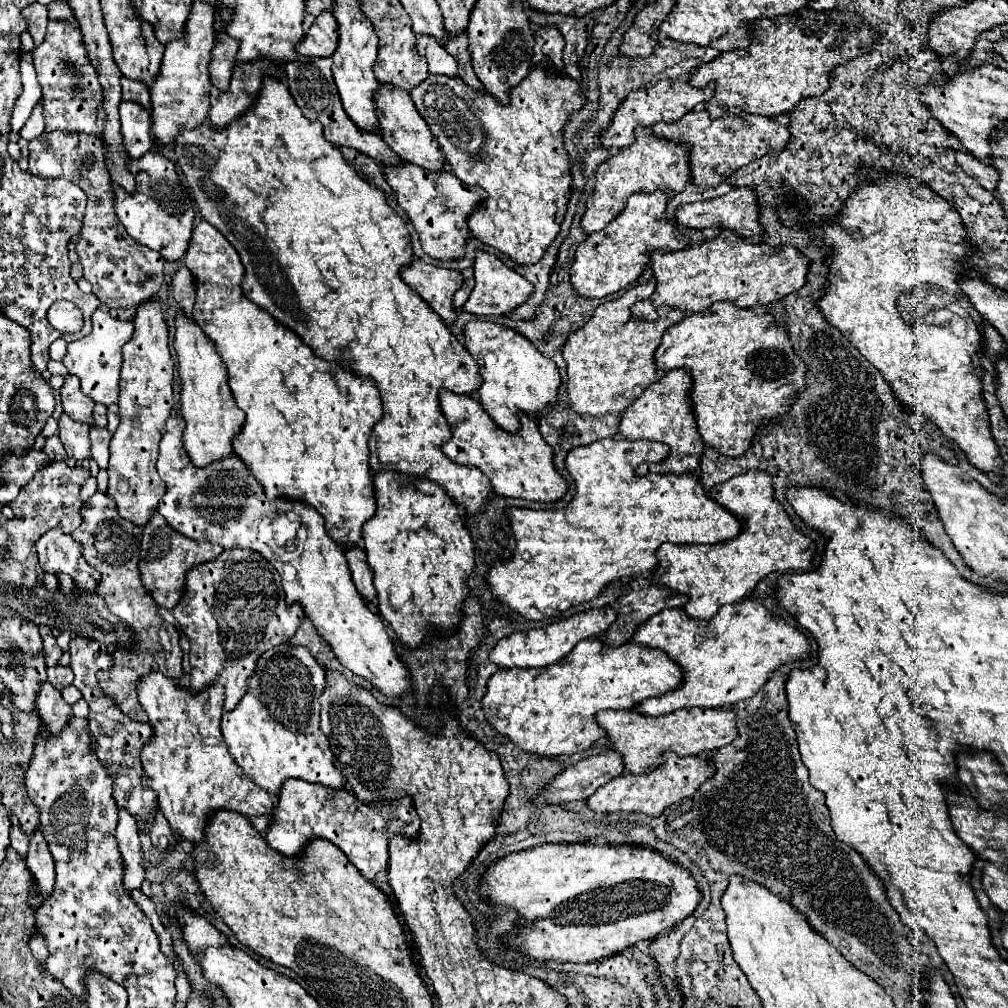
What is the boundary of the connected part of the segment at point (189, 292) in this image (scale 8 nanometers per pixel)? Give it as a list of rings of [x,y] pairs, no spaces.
[[[180,268],[172,280],[172,296],[178,302],[180,310],[186,314],[186,318],[192,318],[192,306],[196,300],[196,286],[194,278],[188,268]]]

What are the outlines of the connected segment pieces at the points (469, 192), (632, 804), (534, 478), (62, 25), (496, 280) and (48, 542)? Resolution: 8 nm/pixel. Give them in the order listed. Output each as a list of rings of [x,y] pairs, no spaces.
[[[404,162],[402,166],[390,166],[390,168],[384,168],[384,178],[386,182],[392,186],[392,190],[396,192],[396,198],[398,198],[398,204],[400,208],[408,214],[410,222],[414,224],[418,236],[420,236],[420,244],[422,244],[422,250],[434,258],[434,260],[460,260],[464,258],[464,248],[466,248],[466,242],[472,238],[470,230],[468,230],[468,216],[478,208],[480,200],[484,200],[484,190],[482,188],[466,188],[452,172],[448,170],[442,170],[442,172],[428,172],[420,166],[414,166],[414,164],[408,164]]]
[[[674,752],[664,754],[664,764],[648,774],[622,774],[610,780],[606,786],[598,788],[594,796],[588,798],[588,806],[594,812],[644,812],[650,816],[660,816],[668,806],[692,796],[696,788],[714,776],[714,764],[700,756],[676,756]]]
[[[442,390],[440,404],[452,428],[452,438],[442,444],[442,452],[458,464],[480,468],[490,478],[496,494],[542,504],[558,502],[566,494],[568,482],[556,472],[552,460],[552,446],[548,446],[546,440],[540,436],[536,420],[522,416],[522,430],[518,434],[508,434],[470,396],[460,396]]]
[[[54,20],[48,22],[48,32],[44,42],[32,52],[38,82],[44,92],[44,118],[46,130],[66,130],[66,132],[86,132],[100,136],[104,128],[104,108],[102,108],[102,86],[98,74],[90,60],[86,58],[84,42],[80,38],[80,28],[76,22]]]
[[[482,250],[476,252],[474,278],[476,278],[476,286],[474,286],[468,302],[462,306],[462,310],[470,312],[470,314],[476,314],[476,316],[504,316],[504,314],[510,314],[520,304],[524,304],[524,300],[528,300],[528,296],[532,294],[532,284],[524,276],[520,276],[512,268],[506,268],[502,264],[502,260],[498,260],[494,254],[488,254],[488,252],[482,252]]]
[[[54,528],[36,542],[36,550],[44,572],[64,572],[72,576],[76,586],[80,586],[84,592],[96,590],[100,574],[92,566],[88,566],[88,562],[82,556],[80,544],[74,542],[72,536],[64,534],[60,528]]]

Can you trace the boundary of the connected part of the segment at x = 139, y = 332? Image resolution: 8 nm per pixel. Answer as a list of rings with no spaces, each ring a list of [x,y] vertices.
[[[146,300],[138,306],[134,318],[134,336],[124,346],[124,364],[120,372],[120,426],[110,442],[108,496],[114,498],[118,514],[136,526],[148,524],[152,512],[164,496],[164,482],[156,472],[160,430],[170,416],[174,404],[172,392],[174,362],[168,348],[168,326],[164,322],[162,304]]]

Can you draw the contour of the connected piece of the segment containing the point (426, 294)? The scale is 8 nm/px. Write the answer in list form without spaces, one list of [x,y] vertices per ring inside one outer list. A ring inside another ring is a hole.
[[[414,258],[412,264],[400,272],[400,276],[444,320],[446,326],[454,326],[456,308],[452,298],[464,282],[460,272],[438,268]]]

